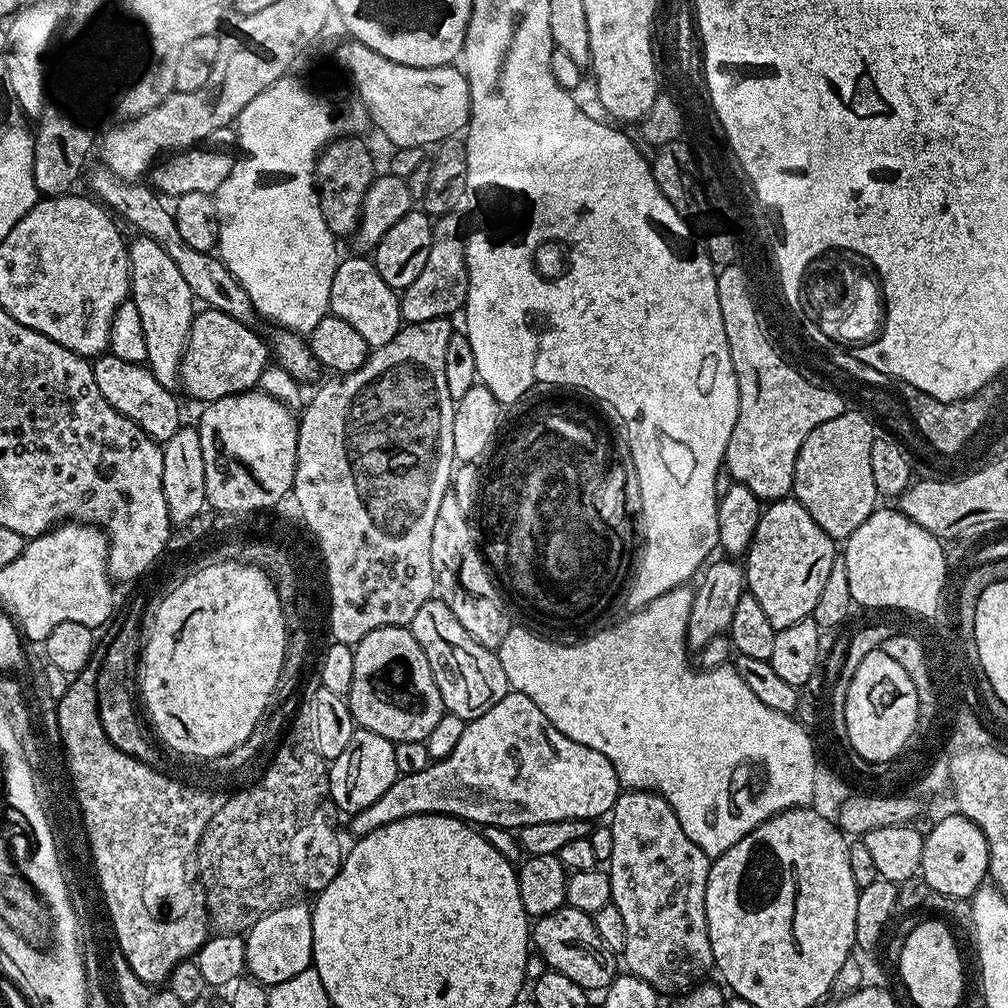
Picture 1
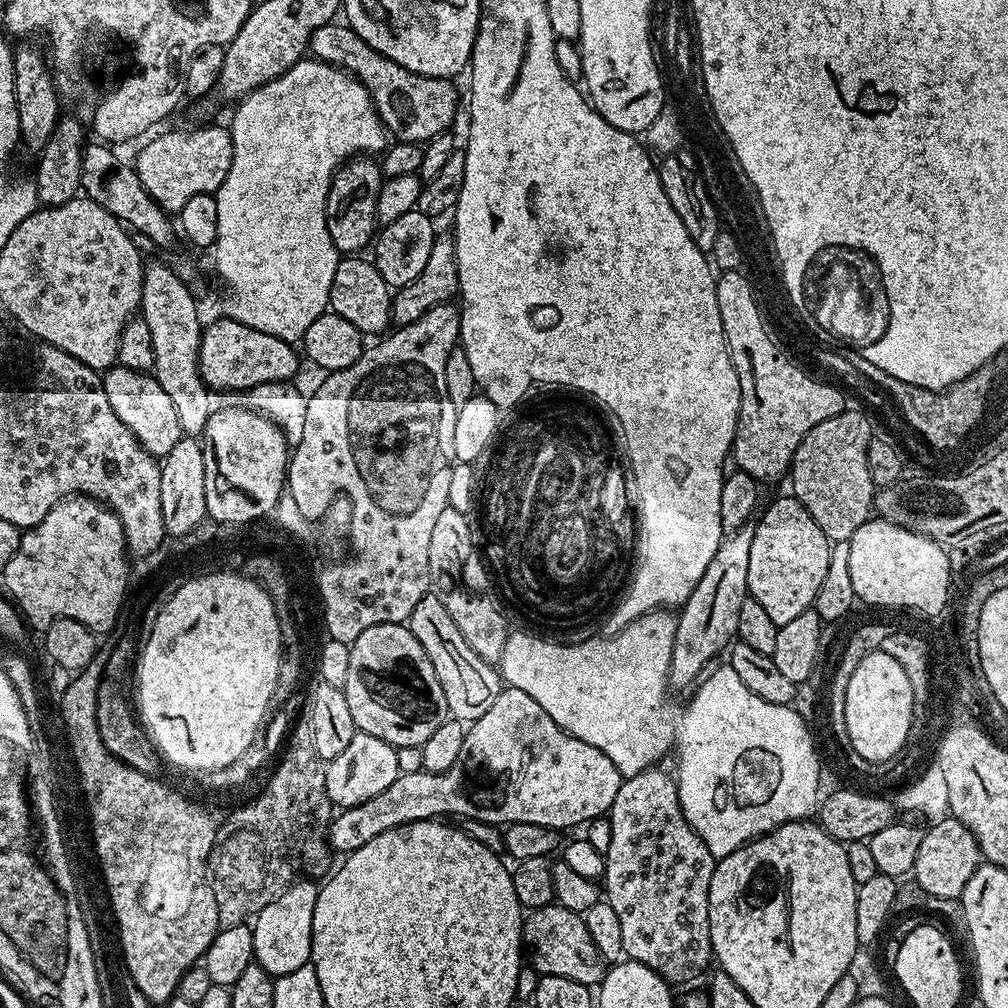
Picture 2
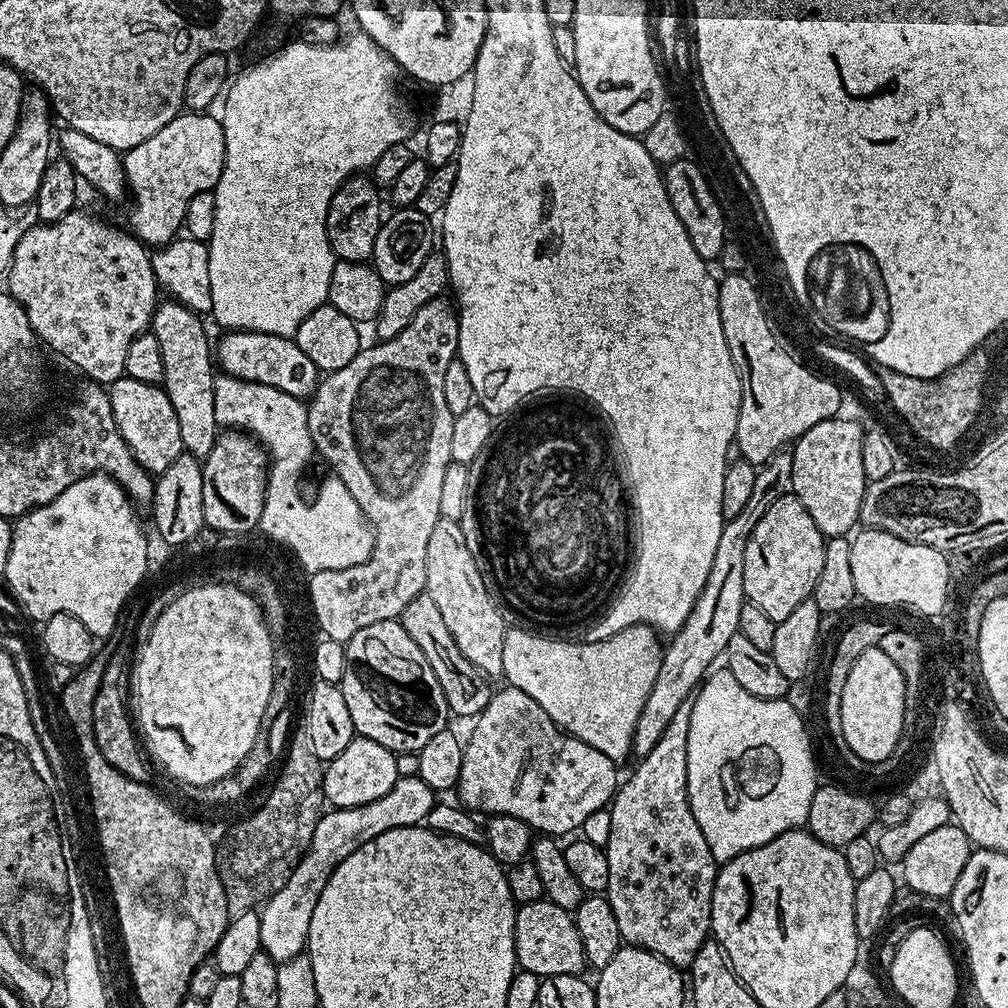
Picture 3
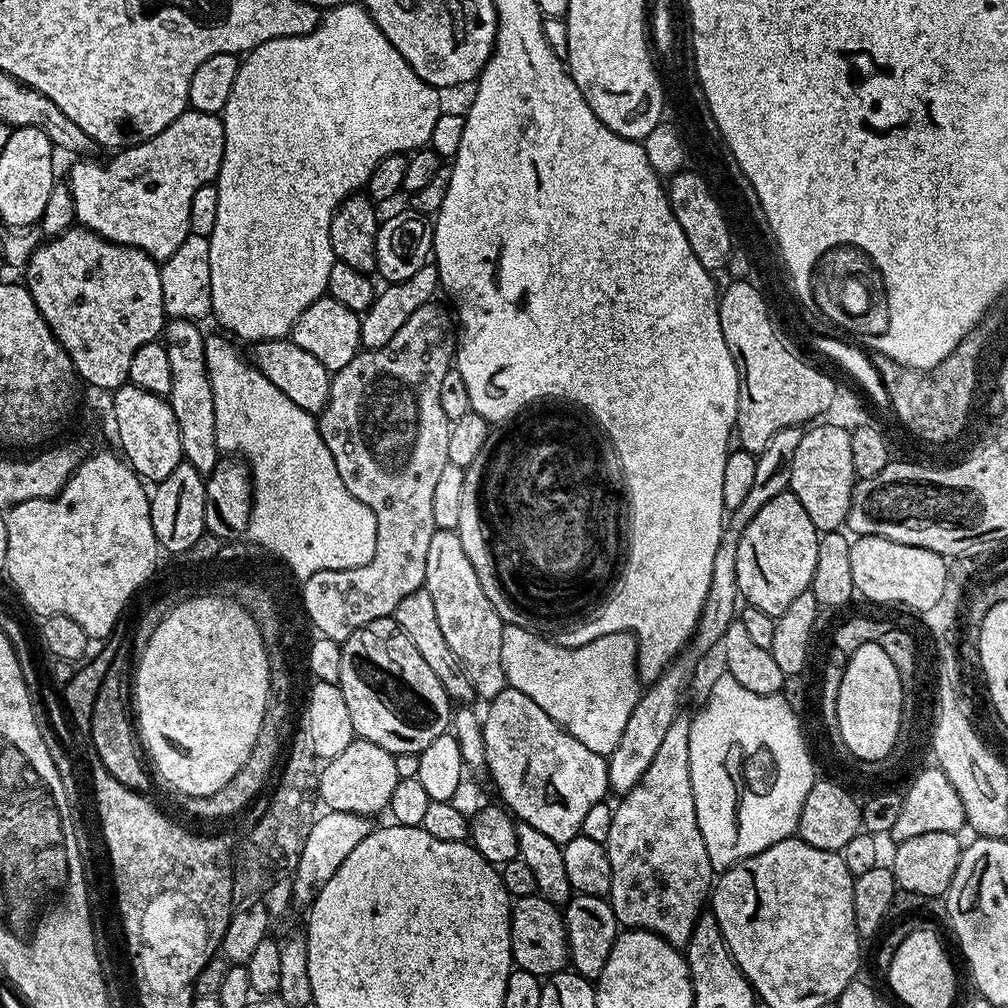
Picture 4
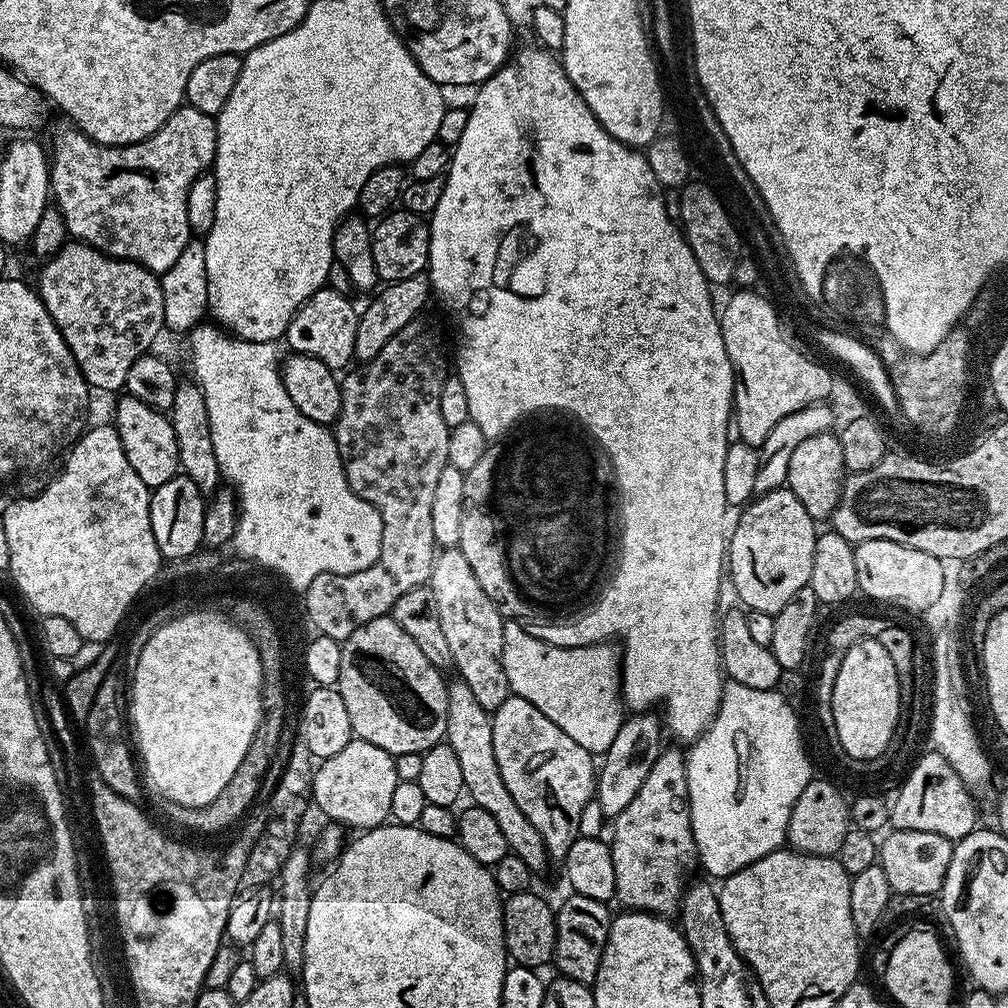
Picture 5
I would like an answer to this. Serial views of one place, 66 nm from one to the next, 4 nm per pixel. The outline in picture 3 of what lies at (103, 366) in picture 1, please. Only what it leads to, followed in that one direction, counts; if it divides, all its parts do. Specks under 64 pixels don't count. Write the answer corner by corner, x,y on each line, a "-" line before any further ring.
121,376
107,389
110,406
114,410
116,428
122,434
126,446
134,454
134,458
150,473
165,472
184,452
182,433
178,431
178,414
174,414
174,406
170,406
170,398
160,384
138,382
138,378

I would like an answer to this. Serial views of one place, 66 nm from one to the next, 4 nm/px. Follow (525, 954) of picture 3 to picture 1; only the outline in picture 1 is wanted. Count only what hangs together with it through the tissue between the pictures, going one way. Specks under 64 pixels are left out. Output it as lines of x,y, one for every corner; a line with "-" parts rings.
565,906
539,917
531,925
530,944
535,955
537,952
548,963
545,965
551,971
566,974
566,978
578,982
578,986
582,986
589,993
606,990
616,981
617,953
612,952
606,942
602,942
602,934
598,934
598,926
594,926
592,916
587,912

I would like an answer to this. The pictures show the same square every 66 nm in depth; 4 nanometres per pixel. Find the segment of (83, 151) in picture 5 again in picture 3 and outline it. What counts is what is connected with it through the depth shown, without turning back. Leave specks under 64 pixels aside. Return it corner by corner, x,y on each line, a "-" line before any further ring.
185,111
175,116
166,126
162,126
158,134
150,134
146,142
138,142
138,146
123,153
127,191
130,193
130,200
132,198
132,213
128,216
127,227
141,244
161,246
176,239
184,228
186,206
190,206
190,198
194,198
194,194
213,191
216,183
222,178
222,170
226,162
224,126
217,117
215,120
208,115
212,114

